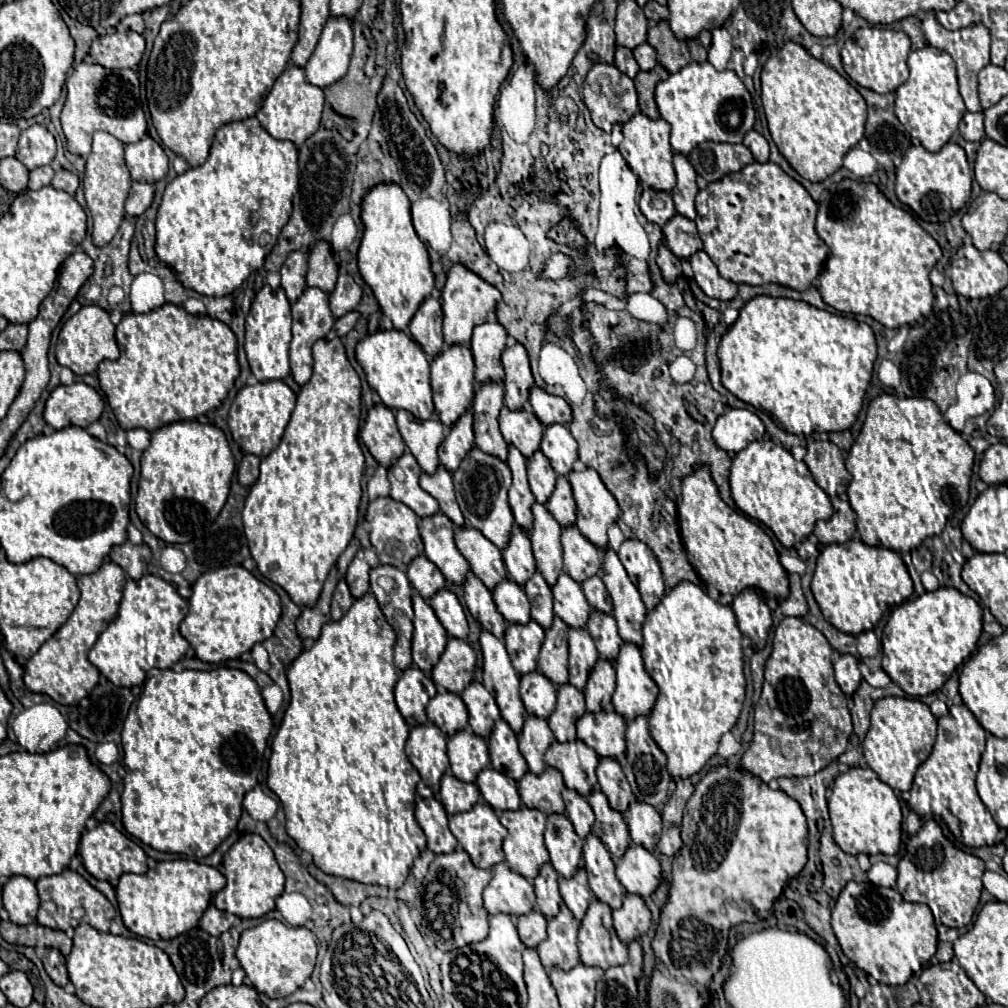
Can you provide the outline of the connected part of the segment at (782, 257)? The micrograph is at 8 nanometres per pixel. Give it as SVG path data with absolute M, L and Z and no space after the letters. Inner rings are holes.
M754 161L748 167L740 169L738 173L726 175L716 183L708 183L708 187L698 193L696 227L700 239L704 241L704 251L716 263L718 273L724 279L736 285L748 283L756 287L776 283L782 287L790 287L794 291L806 291L820 275L830 251L814 231L816 209L818 207L814 199L808 195L808 191L798 181L788 177L778 165L770 161L768 163Z

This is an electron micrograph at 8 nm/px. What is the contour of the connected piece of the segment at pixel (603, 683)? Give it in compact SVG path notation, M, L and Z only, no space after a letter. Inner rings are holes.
M598 659L596 665L590 671L588 683L584 687L584 697L586 697L586 709L588 711L602 711L610 709L610 697L616 687L616 673L612 671L612 661L608 659Z

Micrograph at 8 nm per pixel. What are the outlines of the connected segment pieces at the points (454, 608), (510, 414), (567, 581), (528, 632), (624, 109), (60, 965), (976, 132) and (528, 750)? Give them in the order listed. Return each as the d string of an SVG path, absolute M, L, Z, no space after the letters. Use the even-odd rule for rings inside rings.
M448 589L436 591L436 595L430 597L430 605L450 637L466 639L466 635L468 635L466 615L464 615L464 609L462 609L458 597L452 591L448 591Z
M502 407L498 421L506 443L518 447L524 457L530 457L540 447L544 425L540 425L540 419L530 407L522 407L520 411Z
M562 573L552 587L552 593L554 613L570 627L584 627L590 615L590 603L586 601L582 587L568 573Z
M530 619L528 623L512 623L506 627L504 645L518 675L536 669L536 657L542 641L544 641L544 629L534 619Z
M604 63L594 65L588 73L588 77L584 79L584 103L590 109L594 125L606 133L620 131L624 127L624 123L628 123L628 119L632 119L632 115L638 113L636 89L634 89L632 79L626 77L624 73L620 73L616 67L604 65Z
M46 949L46 951L48 951L48 953L46 953L46 957L42 959L44 969L46 969L46 973L50 975L50 979L52 979L56 985L64 987L64 985L68 983L66 961L64 961L64 957L62 957L60 951L56 951L56 949Z
M966 113L960 121L960 135L966 141L982 141L984 139L984 125L982 125L984 115L982 113Z
M526 715L524 729L518 735L518 743L520 743L520 753L524 755L528 769L532 773L544 771L546 767L544 753L552 741L554 741L554 735L552 735L552 729L548 727L548 721L536 715Z

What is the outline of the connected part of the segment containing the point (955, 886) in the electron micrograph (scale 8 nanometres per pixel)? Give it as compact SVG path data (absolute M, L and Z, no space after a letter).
M928 821L920 829L920 833L910 839L908 853L898 863L898 891L910 903L928 905L942 925L962 929L972 921L974 909L980 901L982 873L984 873L982 859L956 849L944 837L942 829L934 821Z

